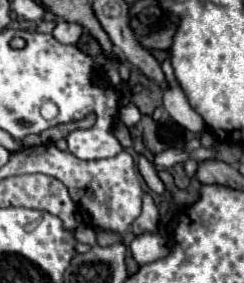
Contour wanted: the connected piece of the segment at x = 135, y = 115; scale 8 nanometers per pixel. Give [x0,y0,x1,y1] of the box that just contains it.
[120,105,141,128]

